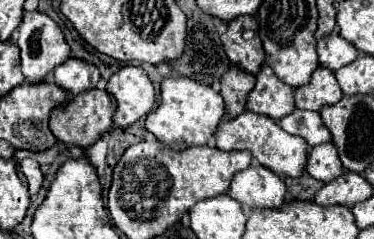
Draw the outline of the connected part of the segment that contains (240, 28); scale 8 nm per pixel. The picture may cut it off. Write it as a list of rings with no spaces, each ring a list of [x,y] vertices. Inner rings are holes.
[[[238,16],[228,24],[228,30],[222,34],[224,52],[230,58],[230,62],[250,74],[256,74],[260,70],[264,62],[264,50],[260,38],[244,38],[244,32],[258,32],[258,26],[260,24],[256,16]]]

